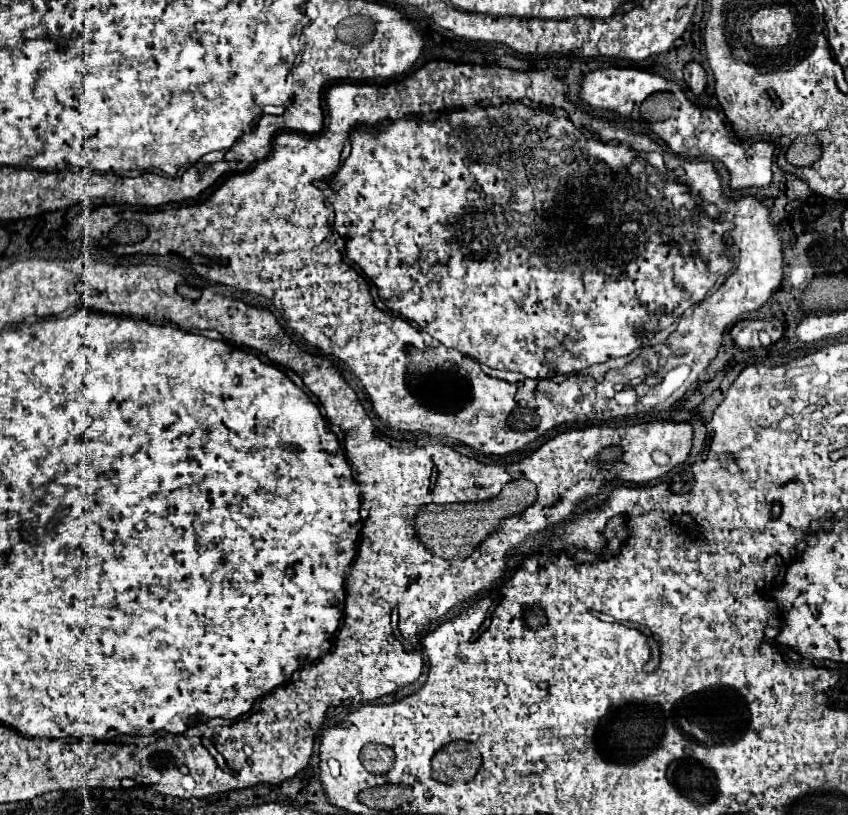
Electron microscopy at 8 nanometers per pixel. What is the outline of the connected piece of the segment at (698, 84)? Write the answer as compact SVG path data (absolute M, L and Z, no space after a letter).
M691 62L685 66L685 84L687 84L687 90L695 96L701 96L705 92L705 84L707 84L707 78L705 78L705 70L703 66Z

